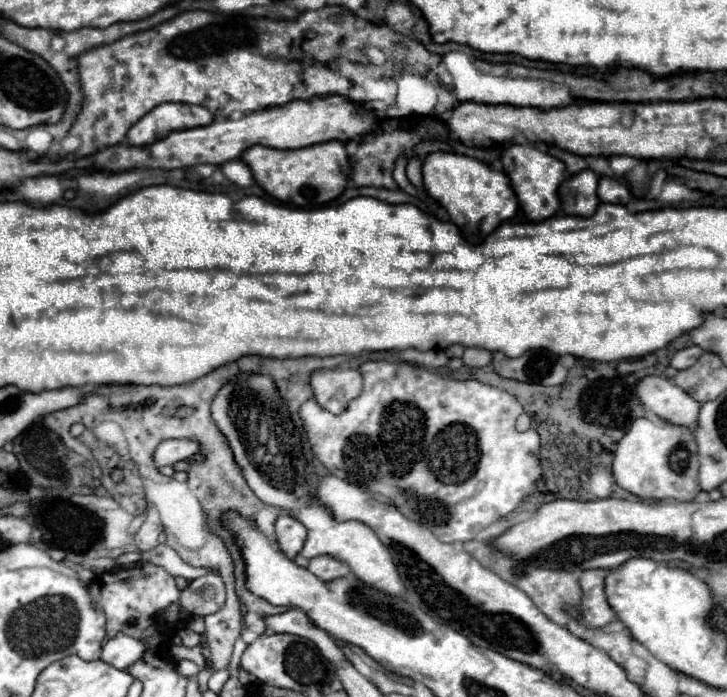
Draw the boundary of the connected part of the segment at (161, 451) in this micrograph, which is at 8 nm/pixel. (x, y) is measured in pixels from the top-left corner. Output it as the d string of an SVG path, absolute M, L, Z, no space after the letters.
M190 438L164 440L154 452L154 462L156 462L156 466L172 466L180 460L190 458L198 450L200 450L200 442L194 442Z

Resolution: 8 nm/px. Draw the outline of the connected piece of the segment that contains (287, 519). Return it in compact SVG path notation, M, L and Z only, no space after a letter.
M282 514L278 520L276 520L276 536L278 536L278 544L280 544L280 550L288 556L288 558L294 558L304 542L306 542L306 536L308 536L308 530L306 526L302 526L302 522L298 522L294 516L290 514Z

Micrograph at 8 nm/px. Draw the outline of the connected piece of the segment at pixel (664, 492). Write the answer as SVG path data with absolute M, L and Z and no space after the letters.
M646 418L634 420L614 454L616 484L644 500L690 502L702 492L698 486L698 446L688 428L660 424Z

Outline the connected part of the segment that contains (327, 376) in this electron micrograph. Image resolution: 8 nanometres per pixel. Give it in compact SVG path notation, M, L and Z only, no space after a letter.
M352 368L318 370L312 374L310 384L314 388L316 402L332 412L342 414L350 400L354 400L362 390L362 376Z

